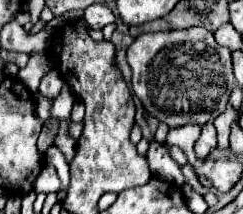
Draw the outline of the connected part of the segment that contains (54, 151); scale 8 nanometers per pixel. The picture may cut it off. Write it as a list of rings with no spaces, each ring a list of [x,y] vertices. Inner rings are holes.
[[[51,145],[46,151],[47,163],[53,165],[61,180],[62,189],[67,191],[70,185],[70,169],[63,153],[55,145]]]

